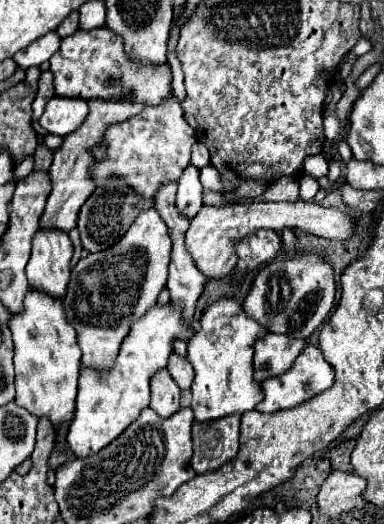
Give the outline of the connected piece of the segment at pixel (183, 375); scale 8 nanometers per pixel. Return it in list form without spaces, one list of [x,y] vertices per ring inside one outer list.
[[[171,355],[169,359],[169,365],[167,365],[171,377],[175,379],[175,383],[181,387],[181,389],[191,389],[191,383],[193,383],[193,377],[195,377],[195,371],[191,367],[191,363],[185,359],[185,357],[179,357],[179,355]]]

